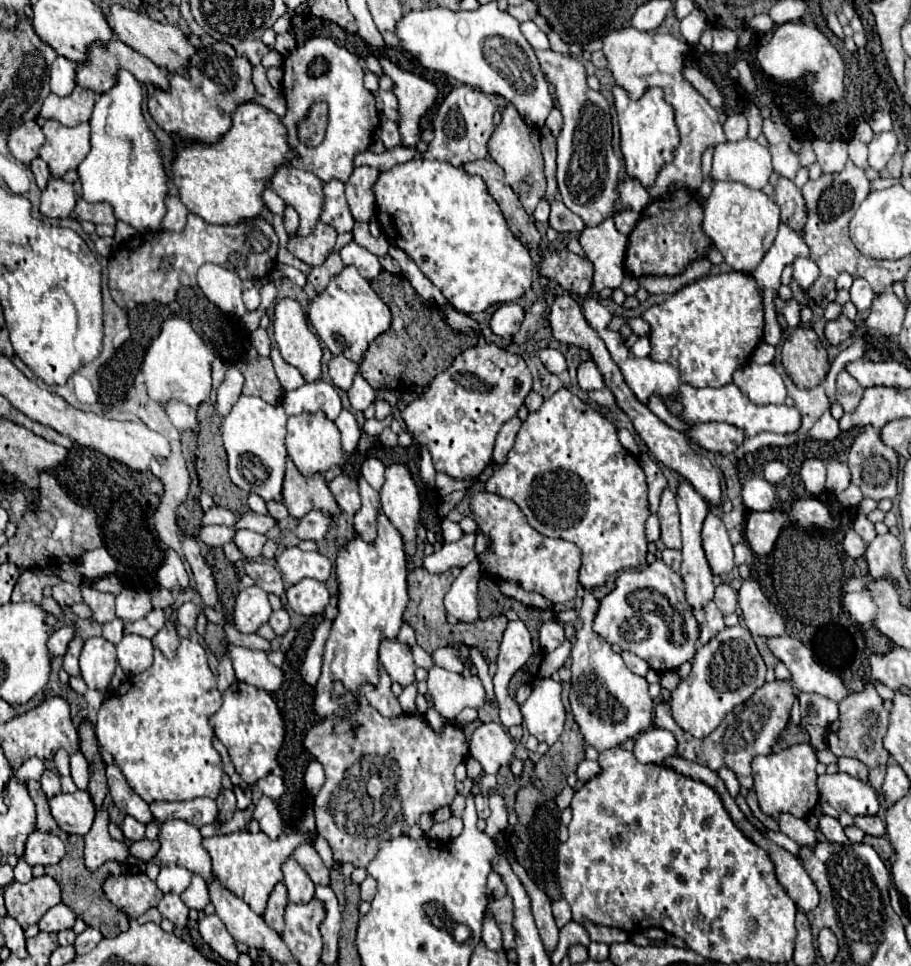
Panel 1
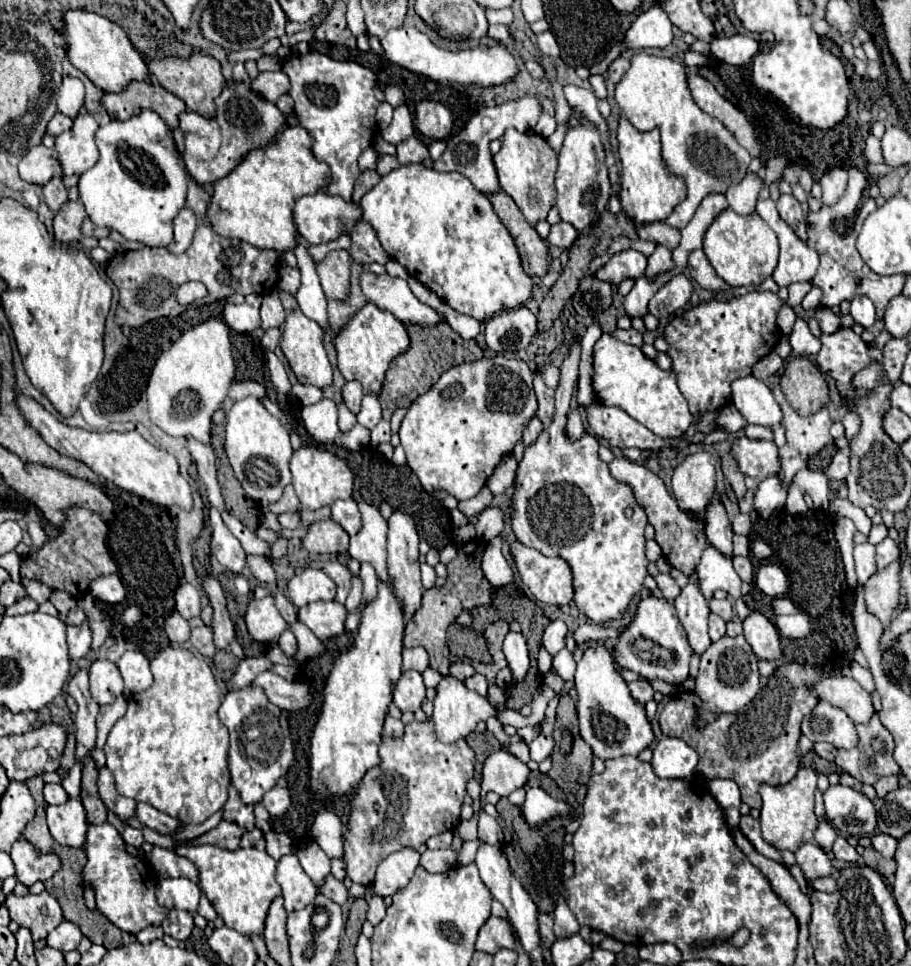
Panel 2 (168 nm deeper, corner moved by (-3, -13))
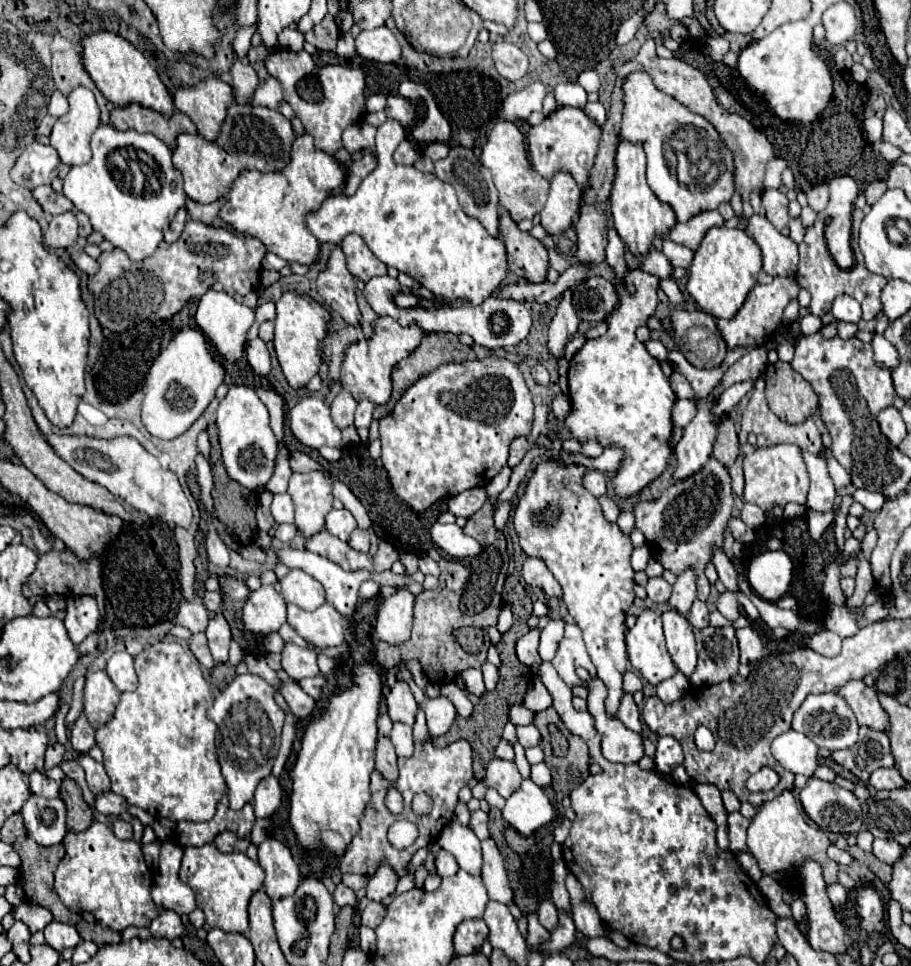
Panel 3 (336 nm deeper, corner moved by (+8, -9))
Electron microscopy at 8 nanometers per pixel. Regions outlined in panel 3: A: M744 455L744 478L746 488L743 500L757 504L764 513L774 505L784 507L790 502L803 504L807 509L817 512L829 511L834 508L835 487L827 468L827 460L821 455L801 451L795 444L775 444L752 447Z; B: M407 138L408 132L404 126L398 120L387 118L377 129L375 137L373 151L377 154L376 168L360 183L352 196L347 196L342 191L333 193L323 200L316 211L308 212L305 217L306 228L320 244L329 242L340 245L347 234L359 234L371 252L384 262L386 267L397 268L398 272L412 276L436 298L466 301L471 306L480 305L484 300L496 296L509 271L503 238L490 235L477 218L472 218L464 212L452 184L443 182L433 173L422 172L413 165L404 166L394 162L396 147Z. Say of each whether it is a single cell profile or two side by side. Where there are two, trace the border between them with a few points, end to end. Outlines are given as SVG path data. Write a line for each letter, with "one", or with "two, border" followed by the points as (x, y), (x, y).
A: two, border (801, 451), (801, 457), (809, 480), (805, 505)
B: one

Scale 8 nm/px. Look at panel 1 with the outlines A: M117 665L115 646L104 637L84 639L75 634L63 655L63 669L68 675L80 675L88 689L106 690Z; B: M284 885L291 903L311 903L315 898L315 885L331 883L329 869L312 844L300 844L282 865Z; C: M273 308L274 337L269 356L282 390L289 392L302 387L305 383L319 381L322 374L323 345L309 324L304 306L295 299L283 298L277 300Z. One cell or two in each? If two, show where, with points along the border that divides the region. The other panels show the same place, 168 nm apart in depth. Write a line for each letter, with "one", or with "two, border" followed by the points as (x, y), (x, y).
A: two, border (85, 642), (81, 646), (78, 655), (79, 674)
B: two, border (291, 857), (303, 870), (315, 884)
C: two, border (273, 343), (279, 354), (301, 374), (306, 382)

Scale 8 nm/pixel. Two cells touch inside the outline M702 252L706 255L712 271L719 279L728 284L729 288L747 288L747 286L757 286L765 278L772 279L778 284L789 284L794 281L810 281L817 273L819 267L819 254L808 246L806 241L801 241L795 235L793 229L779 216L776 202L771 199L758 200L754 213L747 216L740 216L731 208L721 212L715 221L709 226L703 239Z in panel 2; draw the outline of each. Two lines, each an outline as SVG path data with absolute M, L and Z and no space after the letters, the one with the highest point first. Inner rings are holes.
M771 199L758 200L754 213L775 232L779 243L778 264L772 279L778 284L812 280L819 267L819 254L806 241L801 241L782 220L776 202Z
M731 208L721 212L709 226L703 239L702 252L712 271L729 288L757 286L771 277L778 264L779 243L775 232L756 213L740 216Z

